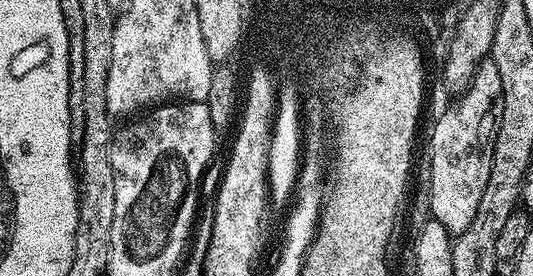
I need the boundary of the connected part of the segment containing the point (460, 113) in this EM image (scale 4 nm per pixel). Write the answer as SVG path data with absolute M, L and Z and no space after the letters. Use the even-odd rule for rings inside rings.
M485 60L476 68L476 74L468 84L466 93L458 106L452 106L432 126L432 155L428 158L428 206L432 209L431 217L450 235L458 235L470 228L470 220L474 220L474 212L478 212L478 203L482 201L482 192L486 192L486 180L490 180L490 160L494 156L494 140L496 139L496 126L500 122L500 109L502 109L502 76L498 72L498 64Z

